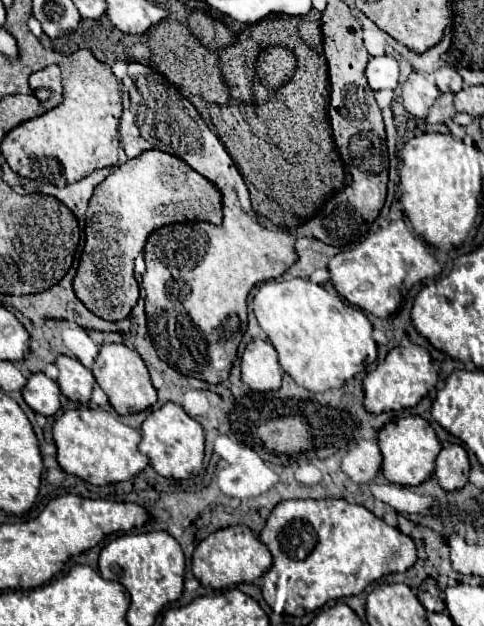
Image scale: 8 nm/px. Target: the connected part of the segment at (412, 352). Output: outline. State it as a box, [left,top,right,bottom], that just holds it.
[362,345,438,413]

